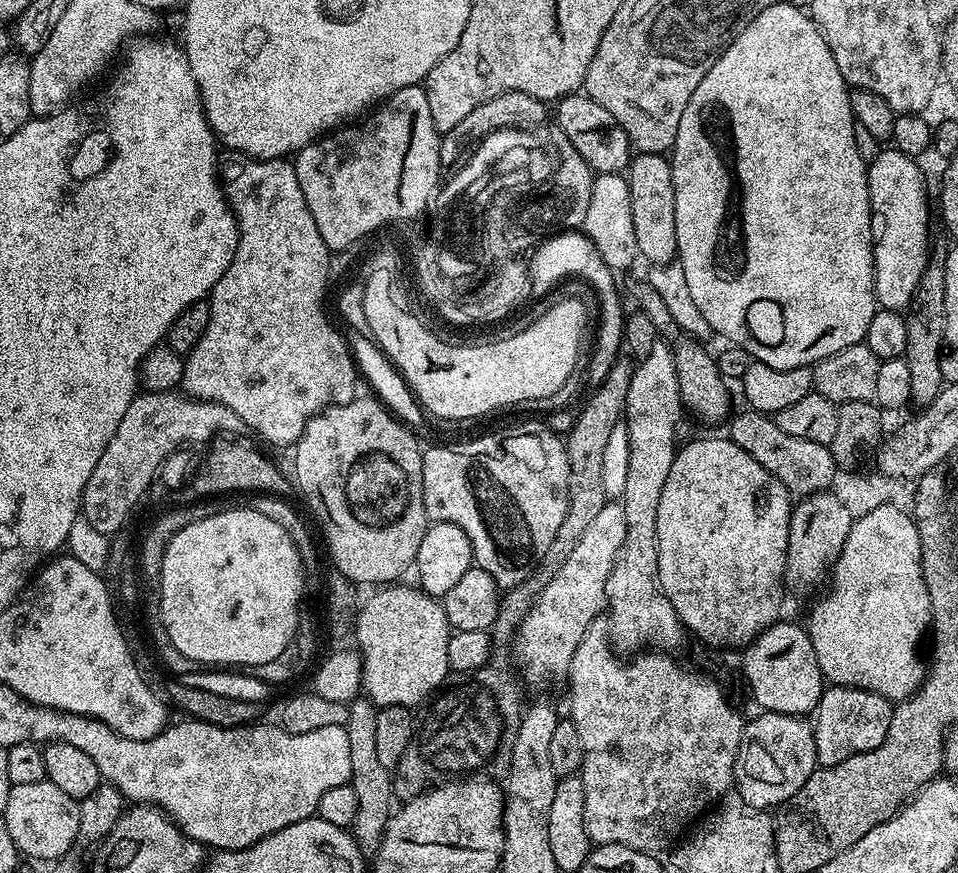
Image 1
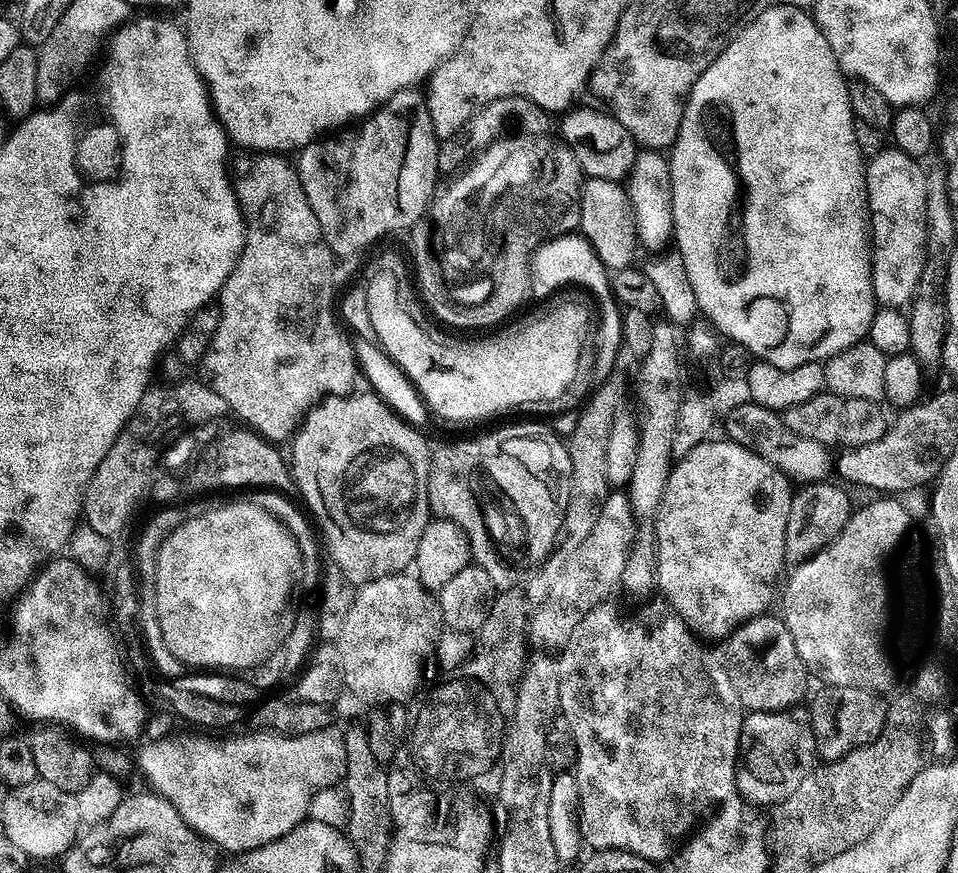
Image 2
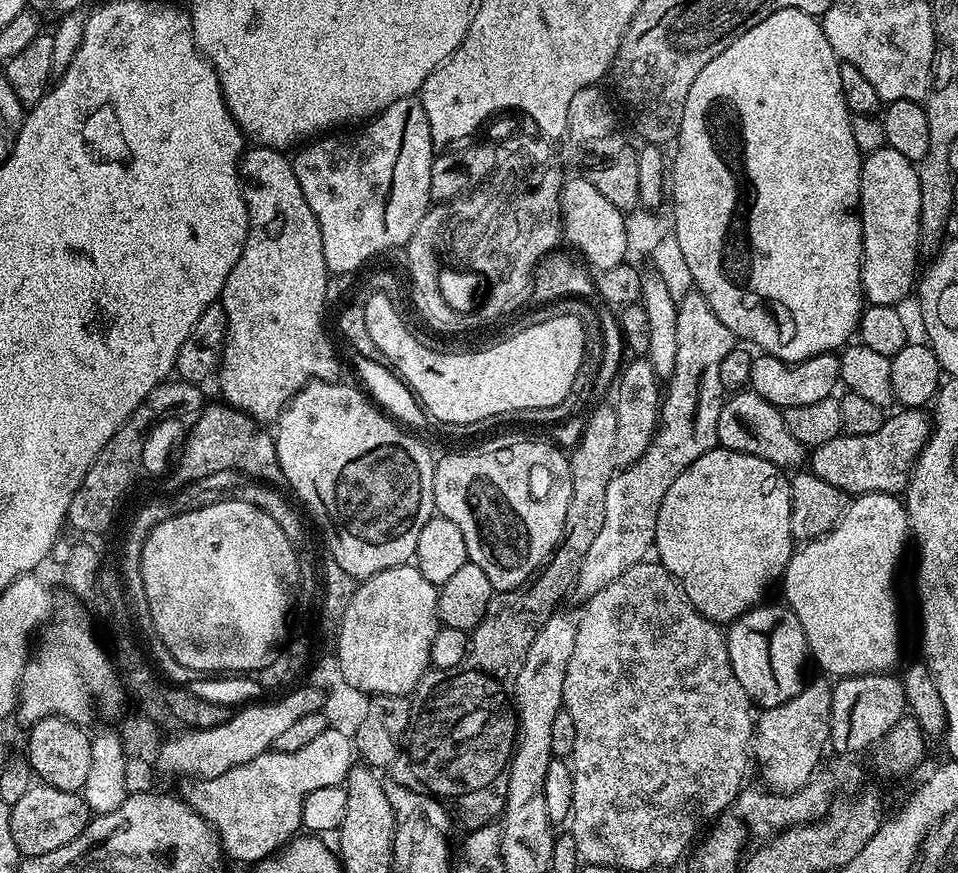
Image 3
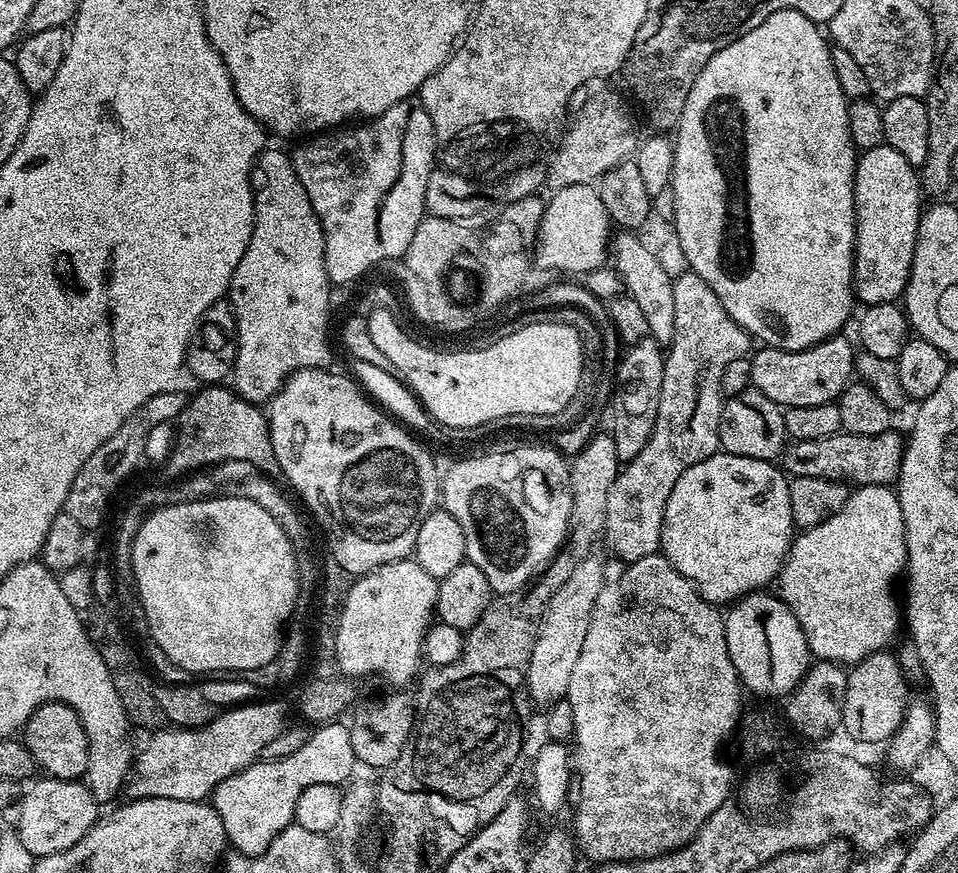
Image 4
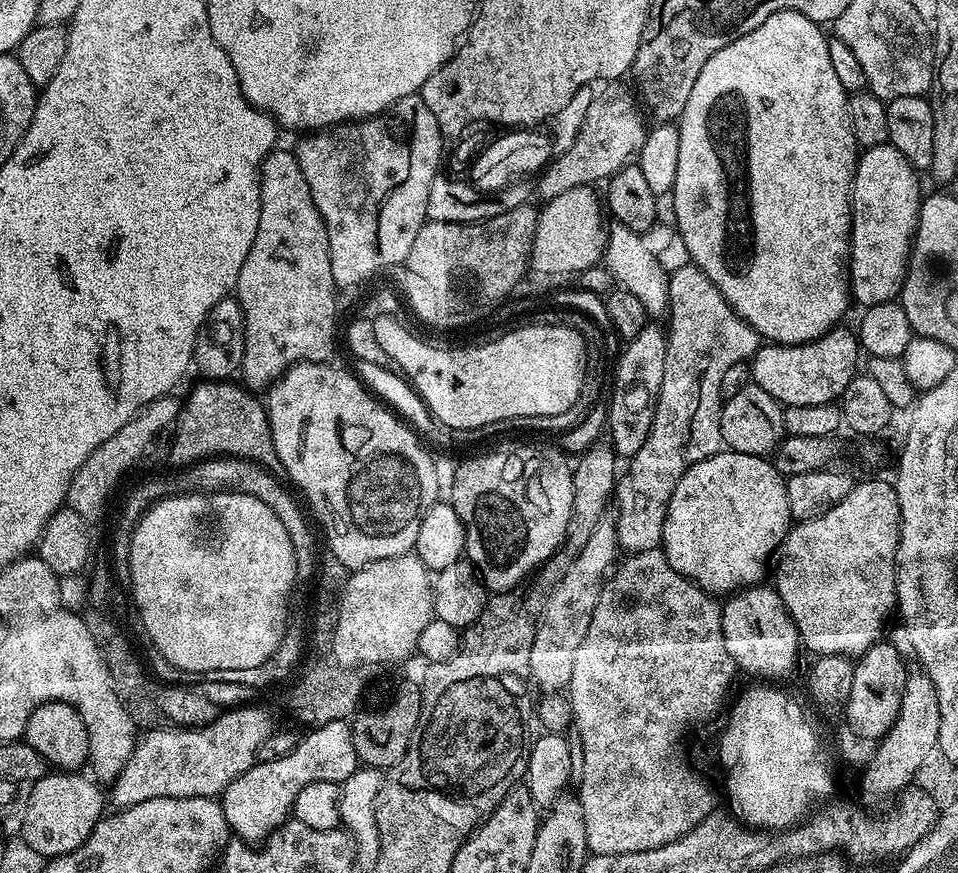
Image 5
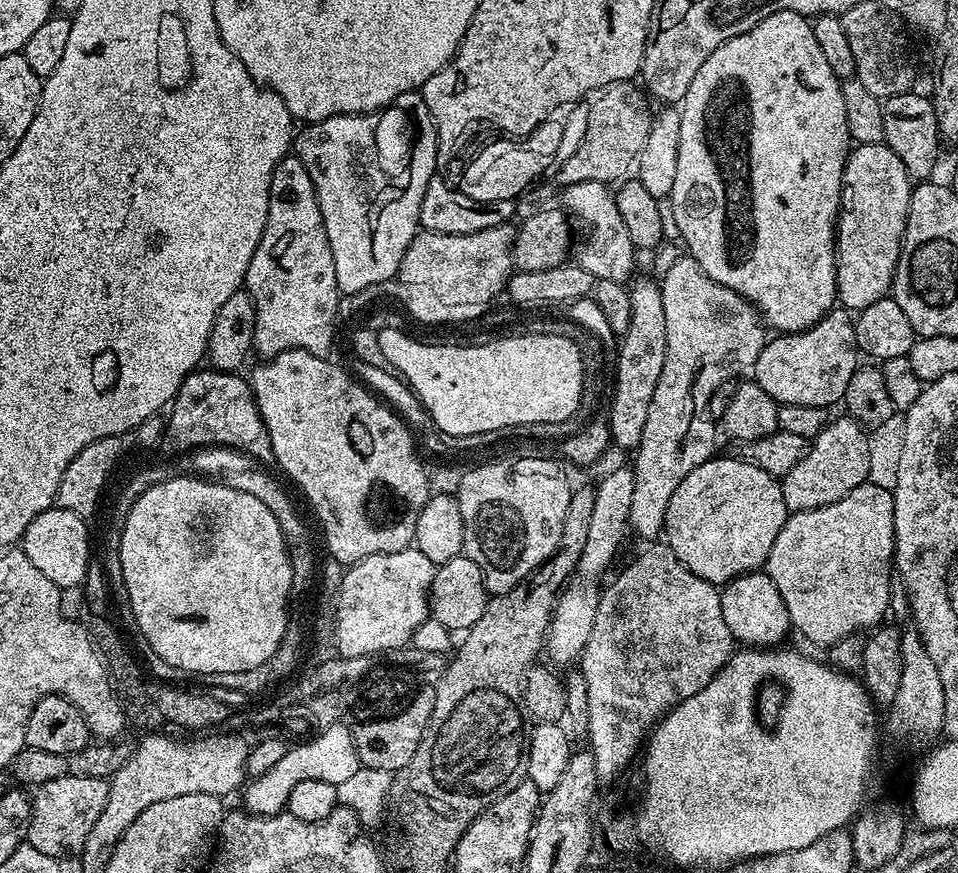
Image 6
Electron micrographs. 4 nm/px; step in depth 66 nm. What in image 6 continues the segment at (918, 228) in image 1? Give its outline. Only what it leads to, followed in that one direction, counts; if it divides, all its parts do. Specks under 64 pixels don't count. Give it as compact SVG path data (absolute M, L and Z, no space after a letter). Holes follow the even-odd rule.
M856 144L849 151L844 167L844 187L840 193L840 214L836 217L836 295L843 307L859 310L874 306L874 302L891 293L913 187L914 181L906 166L902 166L902 158L898 158L887 144Z

